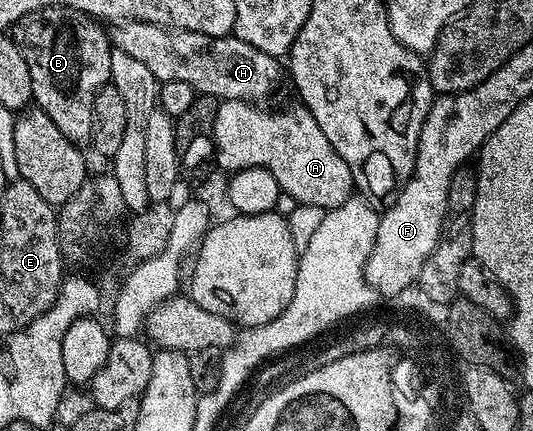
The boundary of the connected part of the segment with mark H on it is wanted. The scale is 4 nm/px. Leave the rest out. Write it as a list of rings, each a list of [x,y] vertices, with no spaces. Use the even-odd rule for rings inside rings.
[[[121,21],[110,29],[113,46],[154,71],[157,82],[182,80],[197,94],[220,101],[260,103],[276,89],[282,65],[277,58],[266,55],[235,35],[211,37],[185,29],[164,29],[145,21]]]

